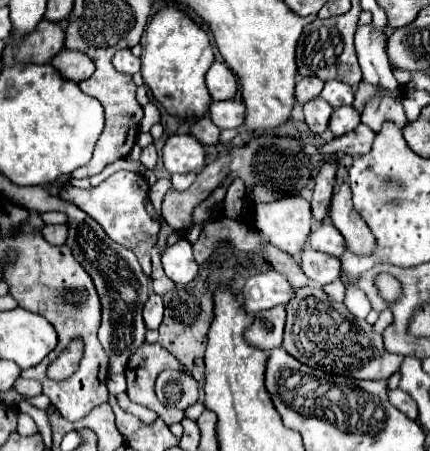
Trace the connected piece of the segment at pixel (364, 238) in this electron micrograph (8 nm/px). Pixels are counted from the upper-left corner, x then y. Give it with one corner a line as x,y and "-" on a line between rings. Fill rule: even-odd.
343,183
331,201
329,217
333,225
339,229
339,233
345,237
345,249
353,255
373,255
377,249
375,235
371,235
371,229
365,221
357,215
353,203
351,203
351,191
349,185

